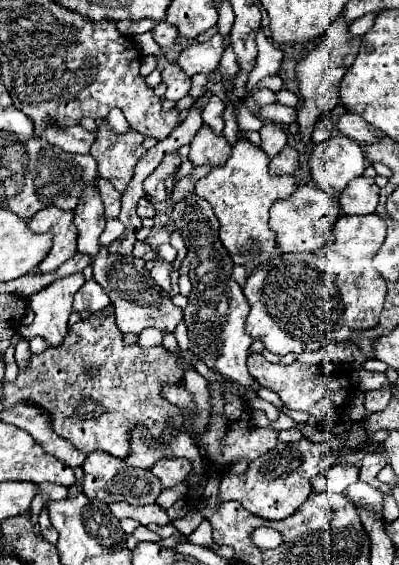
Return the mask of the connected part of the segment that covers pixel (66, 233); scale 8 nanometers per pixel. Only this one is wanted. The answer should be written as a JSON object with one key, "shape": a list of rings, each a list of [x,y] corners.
{"shape":[[[47,207],[31,217],[29,227],[35,233],[51,231],[55,235],[49,255],[39,265],[39,271],[53,273],[61,263],[71,259],[77,251],[77,227],[73,223],[73,211],[63,211],[59,207]]]}

